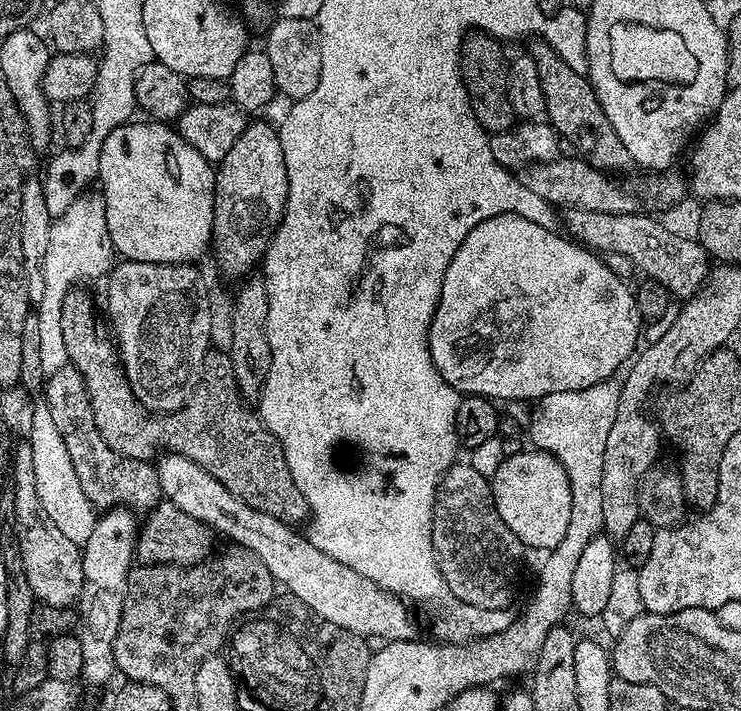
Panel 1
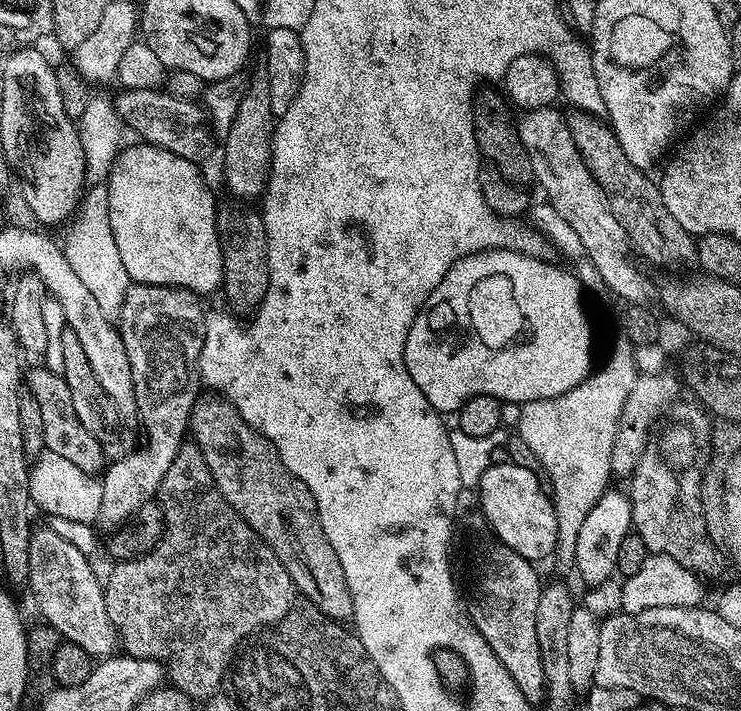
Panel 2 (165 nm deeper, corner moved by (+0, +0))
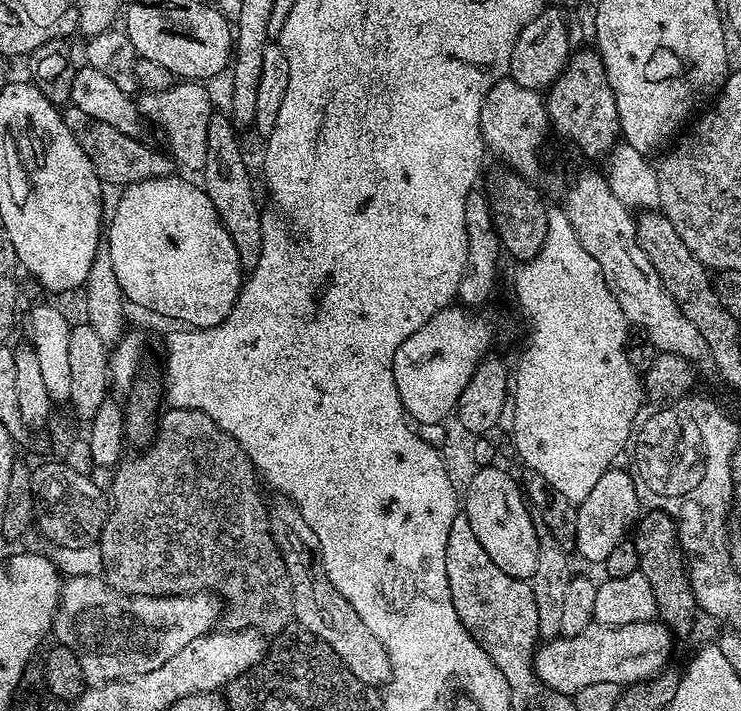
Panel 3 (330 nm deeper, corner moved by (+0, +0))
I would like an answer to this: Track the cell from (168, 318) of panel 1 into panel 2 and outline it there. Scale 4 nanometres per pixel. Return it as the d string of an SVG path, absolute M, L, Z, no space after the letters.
M132 284L125 294L125 302L120 308L118 315L118 331L122 342L126 346L126 358L130 358L130 374L134 378L134 398L136 399L136 414L138 424L144 427L144 432L148 435L148 441L145 442L144 448L136 448L133 452L128 452L125 456L120 456L112 465L109 463L103 469L102 475L102 516L103 519L125 521L130 518L137 509L144 504L149 503L159 493L162 478L166 478L166 470L170 470L170 462L174 462L174 454L178 454L178 450L185 444L186 437L189 435L190 429L188 419L190 418L190 410L193 405L191 388L194 386L193 361L202 350L202 342L204 341L204 317L205 309L200 309L197 293L187 292L184 288L169 288L165 284Z

